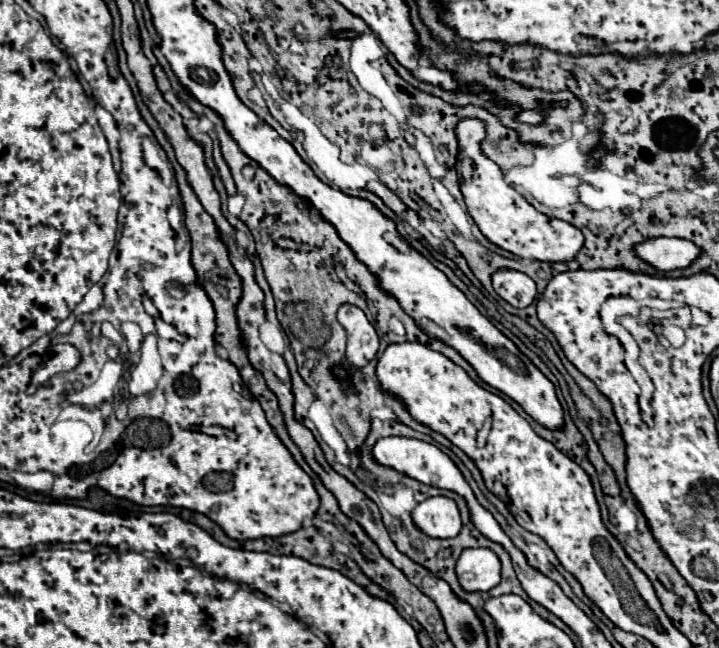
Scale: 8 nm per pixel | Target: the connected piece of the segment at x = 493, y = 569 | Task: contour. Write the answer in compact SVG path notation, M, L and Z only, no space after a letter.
M467 548L457 560L455 572L465 592L489 592L501 580L501 562L487 548Z

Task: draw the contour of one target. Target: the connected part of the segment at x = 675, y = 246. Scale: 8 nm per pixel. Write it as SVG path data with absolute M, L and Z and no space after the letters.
M651 238L635 246L635 250L645 262L663 272L687 268L699 256L699 248L693 242L681 238Z

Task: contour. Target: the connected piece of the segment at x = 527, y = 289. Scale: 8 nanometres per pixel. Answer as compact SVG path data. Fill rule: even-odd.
M497 270L493 274L493 288L515 308L527 308L537 296L535 282L527 274L515 270Z

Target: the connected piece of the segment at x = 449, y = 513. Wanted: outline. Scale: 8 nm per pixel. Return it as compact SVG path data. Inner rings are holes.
M427 498L411 512L415 526L431 538L453 538L461 530L461 516L451 498Z

